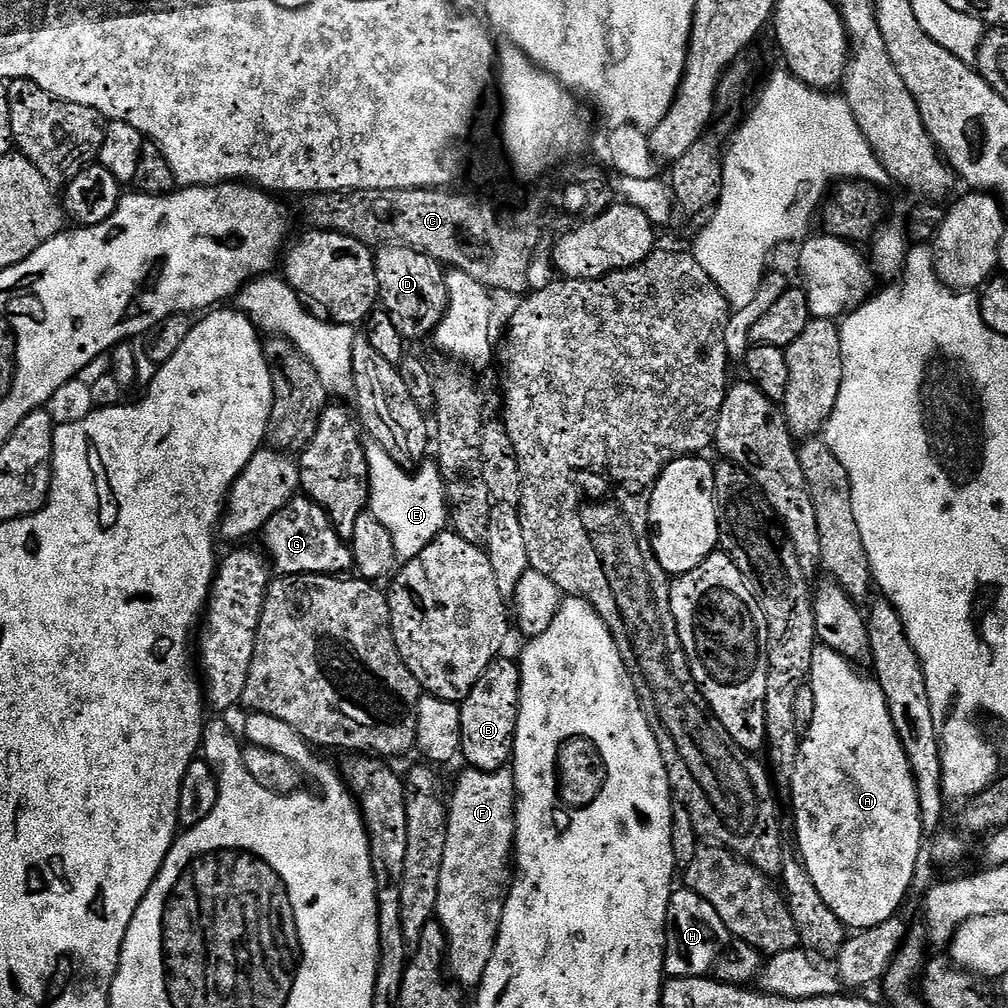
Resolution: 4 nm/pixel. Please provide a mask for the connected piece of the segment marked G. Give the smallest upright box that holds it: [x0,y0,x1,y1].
[262,498,353,576]

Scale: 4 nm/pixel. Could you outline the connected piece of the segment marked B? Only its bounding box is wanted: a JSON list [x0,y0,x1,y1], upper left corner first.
[460,658,520,772]

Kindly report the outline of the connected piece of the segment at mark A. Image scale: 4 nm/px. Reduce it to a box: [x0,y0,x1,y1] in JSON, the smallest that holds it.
[790,646,926,930]

